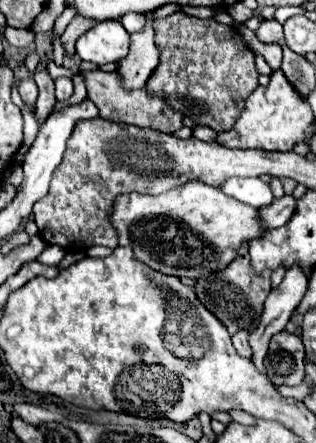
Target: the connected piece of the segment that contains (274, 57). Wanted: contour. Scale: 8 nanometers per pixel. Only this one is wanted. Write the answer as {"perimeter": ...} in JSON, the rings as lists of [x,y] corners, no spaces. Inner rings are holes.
{"perimeter":[[[239,26],[239,32],[245,40],[245,44],[259,56],[265,58],[265,62],[271,66],[271,70],[279,70],[281,68],[281,46],[279,44],[265,44],[261,42],[255,32],[251,32],[247,26]]]}

